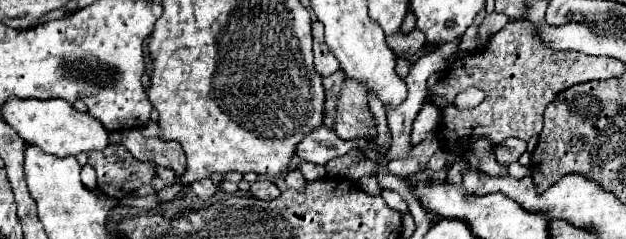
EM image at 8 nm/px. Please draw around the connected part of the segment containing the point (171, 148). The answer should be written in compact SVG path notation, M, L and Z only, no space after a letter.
M139 129L123 131L125 147L133 157L139 161L151 161L161 167L171 167L177 175L185 173L185 153L179 143L175 141L161 141L161 139L147 139L139 133Z

